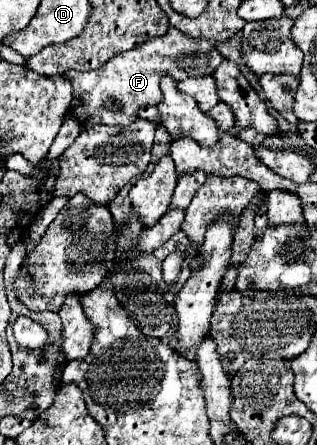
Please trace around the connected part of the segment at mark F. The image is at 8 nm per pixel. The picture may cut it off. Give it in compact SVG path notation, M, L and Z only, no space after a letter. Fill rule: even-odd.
M171 27L163 37L155 37L131 51L119 53L109 59L107 65L91 71L65 73L73 83L71 113L83 127L89 125L129 125L137 119L137 109L145 105L157 105L163 95L159 81L163 75L171 75L175 81L185 77L211 75L223 61L223 55L209 39L191 39L177 27ZM107 103L119 103L119 109L107 107Z

